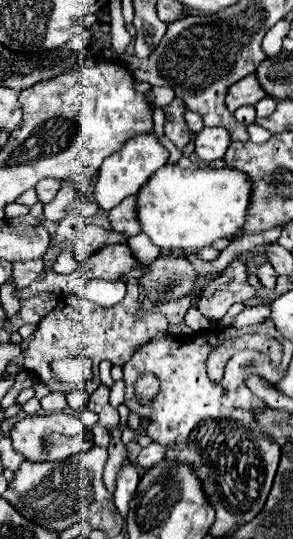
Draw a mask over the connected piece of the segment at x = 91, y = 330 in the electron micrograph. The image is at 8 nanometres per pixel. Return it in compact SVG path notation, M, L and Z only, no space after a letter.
M138 279L128 281L126 297L114 307L100 307L92 301L86 301L78 295L64 295L58 299L58 305L40 321L32 341L24 349L24 369L38 375L38 379L50 391L66 391L60 383L50 377L50 363L64 357L88 357L94 363L94 381L88 385L88 391L94 391L98 381L98 365L106 359L112 365L124 365L132 359L134 351L146 343L146 339L156 337L156 333L168 331L168 319L156 309L144 309L138 299Z

